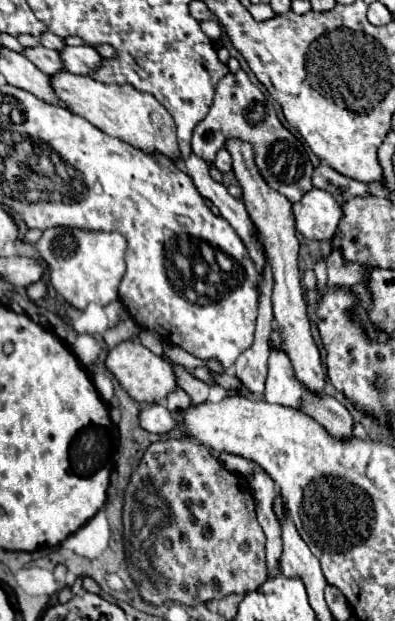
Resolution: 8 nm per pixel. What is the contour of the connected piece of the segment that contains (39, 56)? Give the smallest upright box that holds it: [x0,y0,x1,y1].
[23,44,63,76]

